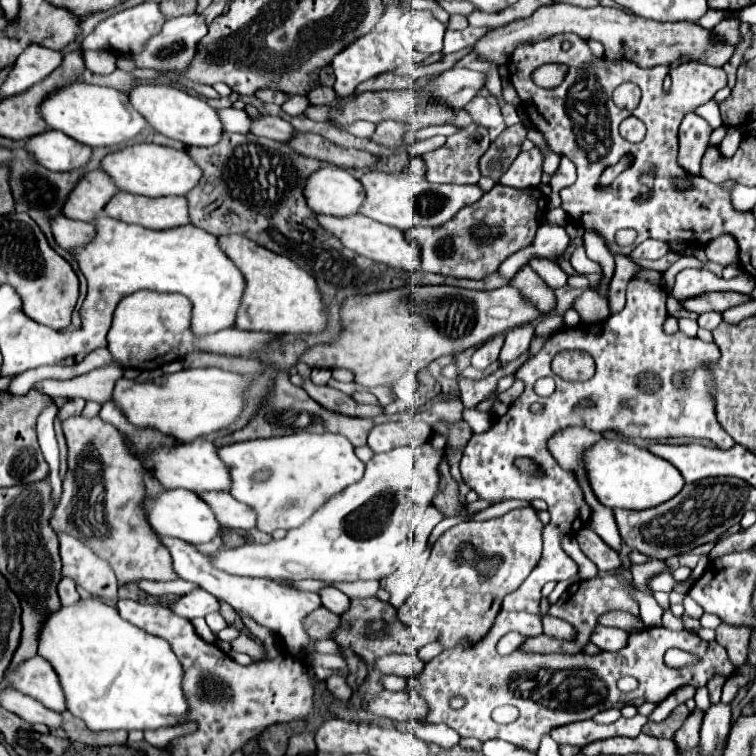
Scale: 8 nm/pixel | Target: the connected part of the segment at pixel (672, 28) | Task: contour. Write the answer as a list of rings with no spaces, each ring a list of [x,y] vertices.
[[[574,4],[542,6],[528,18],[514,20],[506,26],[490,30],[474,44],[474,52],[480,56],[480,60],[486,60],[496,65],[506,64],[514,51],[514,46],[540,42],[540,40],[546,40],[560,32],[574,32],[580,38],[598,40],[604,44],[606,58],[630,58],[642,68],[650,68],[650,66],[658,66],[658,64],[672,64],[684,54],[688,54],[690,58],[702,60],[710,66],[720,68],[732,56],[732,46],[712,44],[710,32],[700,28],[694,22],[666,24],[666,22],[654,22],[654,20],[646,20],[646,18],[640,18],[634,14],[626,14],[624,10],[618,10],[618,8],[604,8],[604,6],[580,8]]]

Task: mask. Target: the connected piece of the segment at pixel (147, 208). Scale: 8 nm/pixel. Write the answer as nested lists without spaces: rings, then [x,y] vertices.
[[[118,192],[104,206],[102,212],[106,212],[110,218],[116,218],[128,224],[140,224],[152,230],[166,230],[166,228],[188,224],[184,196],[146,198],[130,192]]]

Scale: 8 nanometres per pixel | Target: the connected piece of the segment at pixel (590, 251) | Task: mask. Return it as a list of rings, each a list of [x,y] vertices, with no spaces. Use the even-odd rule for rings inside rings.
[[[586,230],[584,232],[584,246],[586,246],[586,254],[590,260],[598,262],[602,266],[602,272],[604,272],[604,280],[600,284],[600,290],[598,294],[606,296],[606,290],[608,290],[608,282],[614,274],[614,258],[612,258],[612,252],[608,248],[608,242],[602,238],[602,234],[596,234],[592,230]]]

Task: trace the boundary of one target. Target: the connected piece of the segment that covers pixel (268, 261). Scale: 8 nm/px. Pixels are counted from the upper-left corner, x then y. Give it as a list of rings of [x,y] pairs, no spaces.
[[[238,234],[218,236],[218,244],[246,280],[242,304],[236,312],[236,328],[270,334],[302,334],[320,332],[326,326],[326,312],[314,278],[290,262],[290,258],[274,254]]]

